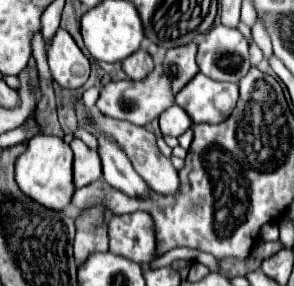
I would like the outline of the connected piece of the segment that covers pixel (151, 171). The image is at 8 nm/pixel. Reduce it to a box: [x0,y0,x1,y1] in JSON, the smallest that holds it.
[92,109,180,195]

